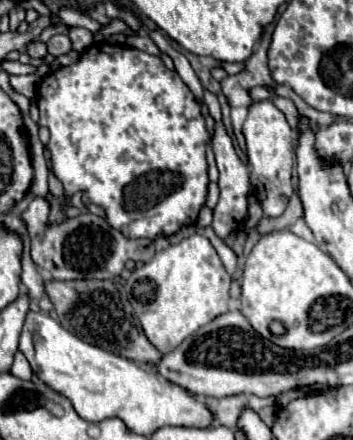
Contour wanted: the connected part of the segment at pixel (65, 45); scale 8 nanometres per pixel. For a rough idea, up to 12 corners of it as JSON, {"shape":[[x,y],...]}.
{"shape":[[53,35],[47,41],[49,55],[65,55],[71,51],[67,35]]}

